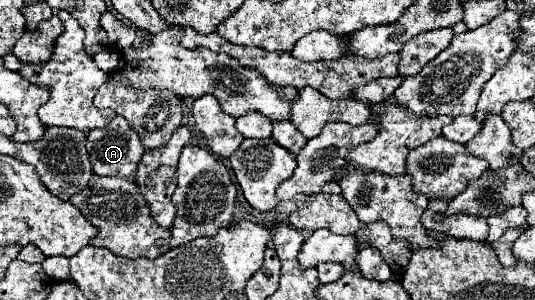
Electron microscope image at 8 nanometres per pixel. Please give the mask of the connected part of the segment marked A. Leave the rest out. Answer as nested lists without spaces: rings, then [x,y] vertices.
[[[114,117],[106,127],[92,129],[86,143],[92,171],[96,175],[136,179],[136,167],[144,155],[138,135],[122,117]]]

